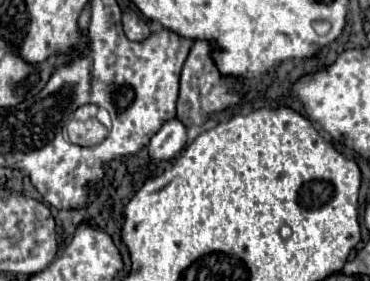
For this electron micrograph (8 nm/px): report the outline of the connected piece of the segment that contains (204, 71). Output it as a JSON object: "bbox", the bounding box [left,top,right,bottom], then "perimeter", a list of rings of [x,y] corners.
{"bbox":[177,41,239,125],"perimeter":[[[195,41],[189,57],[181,71],[181,89],[179,89],[179,101],[177,101],[177,117],[187,125],[203,125],[207,115],[219,109],[225,109],[229,105],[235,105],[239,101],[237,95],[231,95],[229,89],[237,85],[235,79],[223,79],[219,71],[215,71],[215,65],[211,63],[211,55],[207,55],[209,47],[207,43]]]}

